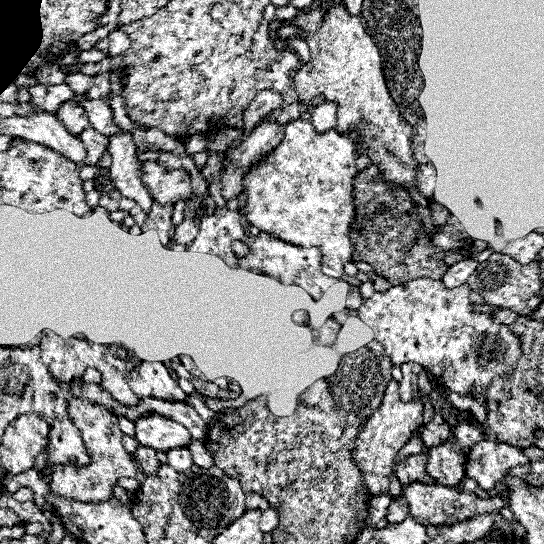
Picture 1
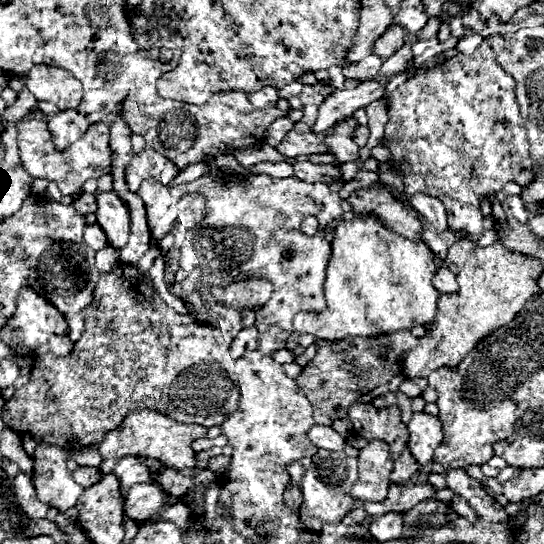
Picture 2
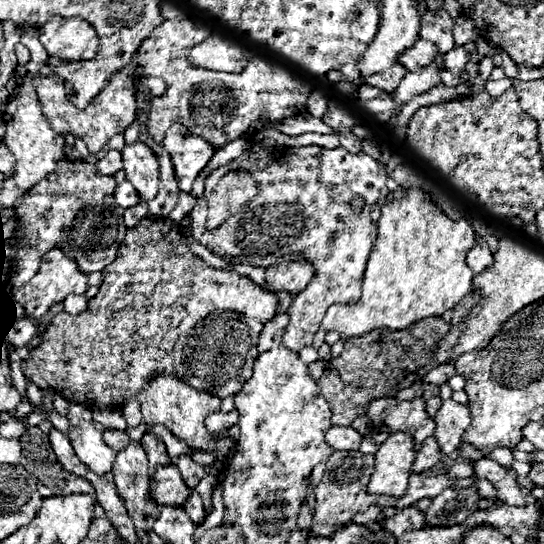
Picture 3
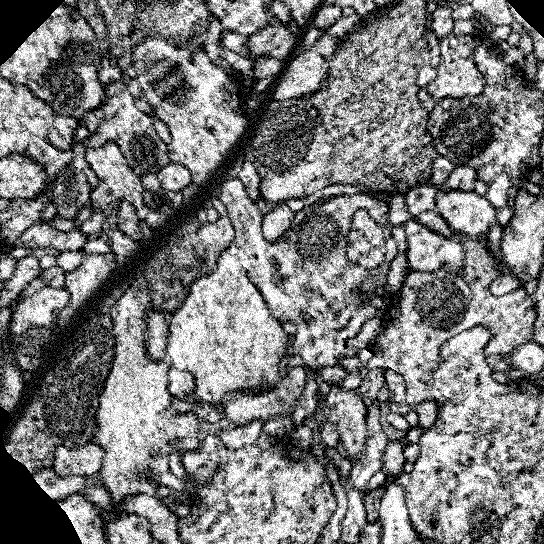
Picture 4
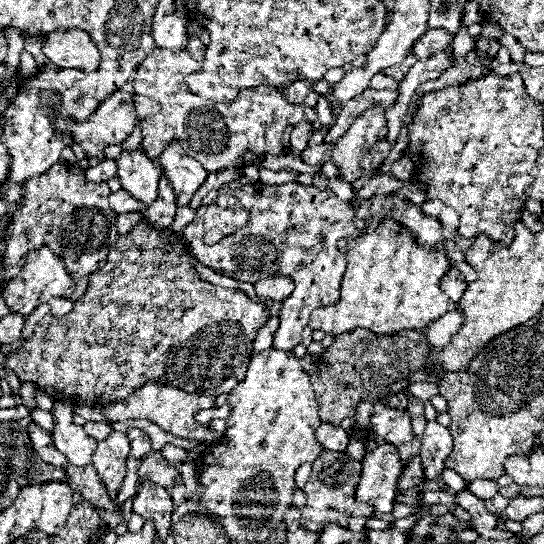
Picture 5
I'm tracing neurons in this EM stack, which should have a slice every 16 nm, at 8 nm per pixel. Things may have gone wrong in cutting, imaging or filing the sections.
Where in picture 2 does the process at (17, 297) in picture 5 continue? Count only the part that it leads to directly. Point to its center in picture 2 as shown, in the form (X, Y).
(36, 320)

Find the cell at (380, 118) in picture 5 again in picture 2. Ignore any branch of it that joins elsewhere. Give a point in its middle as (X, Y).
(347, 151)

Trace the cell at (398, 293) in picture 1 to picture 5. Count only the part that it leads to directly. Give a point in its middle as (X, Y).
(248, 474)

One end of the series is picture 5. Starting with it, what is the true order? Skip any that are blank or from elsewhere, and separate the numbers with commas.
5, 4, 3, 1, 2

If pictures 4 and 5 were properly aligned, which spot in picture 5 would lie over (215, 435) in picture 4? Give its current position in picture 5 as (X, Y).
(460, 233)

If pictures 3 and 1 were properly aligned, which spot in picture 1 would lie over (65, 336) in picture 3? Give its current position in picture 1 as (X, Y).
(294, 532)

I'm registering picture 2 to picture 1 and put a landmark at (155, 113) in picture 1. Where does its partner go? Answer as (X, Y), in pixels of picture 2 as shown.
(403, 109)

